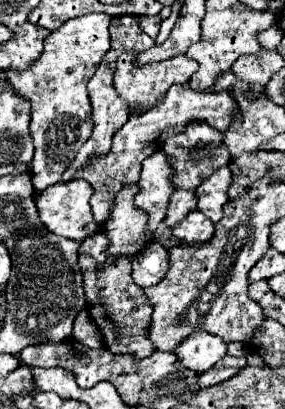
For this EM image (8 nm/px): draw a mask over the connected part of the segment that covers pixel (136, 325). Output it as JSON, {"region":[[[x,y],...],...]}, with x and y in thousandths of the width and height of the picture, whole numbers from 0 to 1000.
{"region":[[[274,626],[281,660],[295,670],[295,724],[309,733],[309,768],[358,812],[365,846],[393,866],[463,866],[470,880],[519,875],[547,851],[519,831],[519,782],[533,748],[505,724],[505,709],[463,685],[463,626],[365,641],[365,665],[337,665],[337,636],[323,626]]]}

